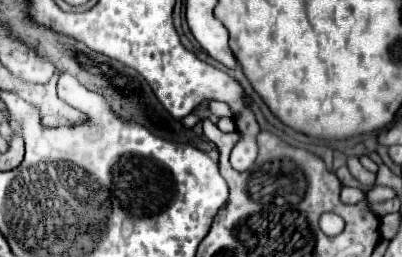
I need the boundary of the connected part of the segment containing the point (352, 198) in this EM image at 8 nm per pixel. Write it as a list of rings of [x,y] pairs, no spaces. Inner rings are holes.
[[[342,188],[342,192],[340,192],[340,200],[344,202],[344,204],[358,204],[358,202],[362,202],[366,196],[364,196],[364,192],[362,190],[358,190],[358,188]]]

